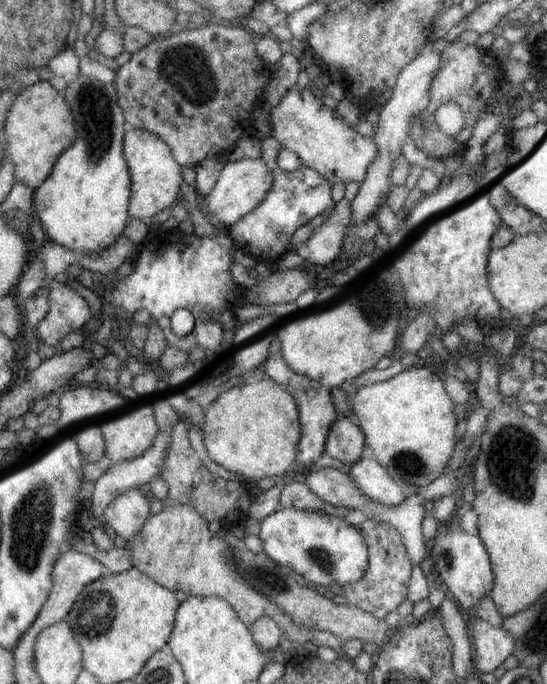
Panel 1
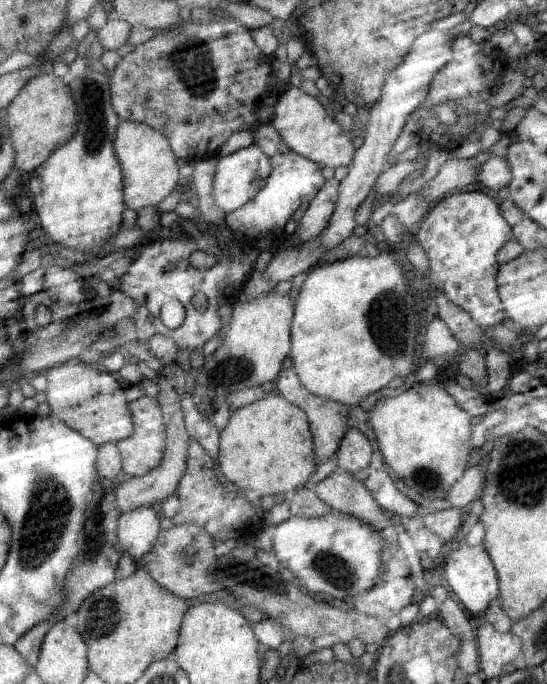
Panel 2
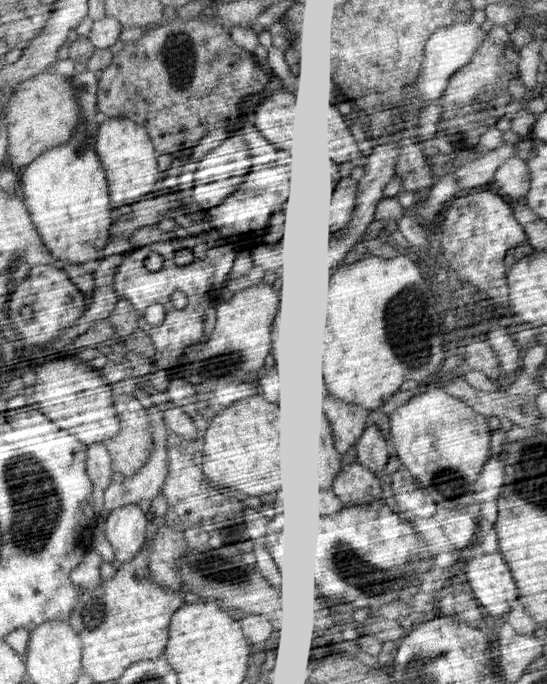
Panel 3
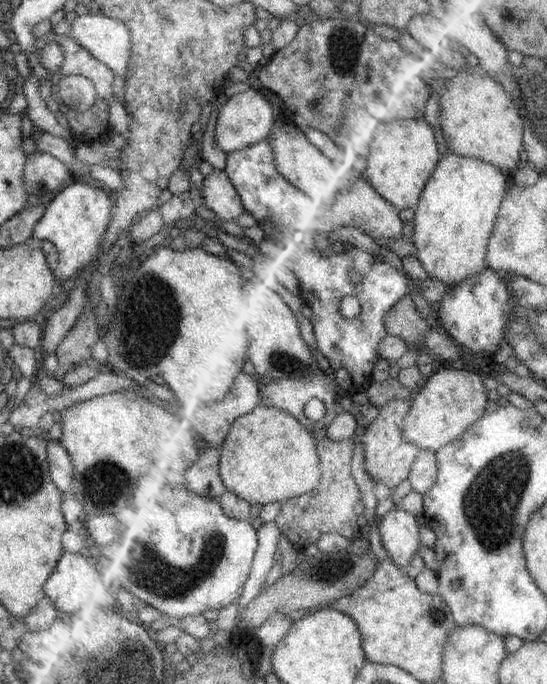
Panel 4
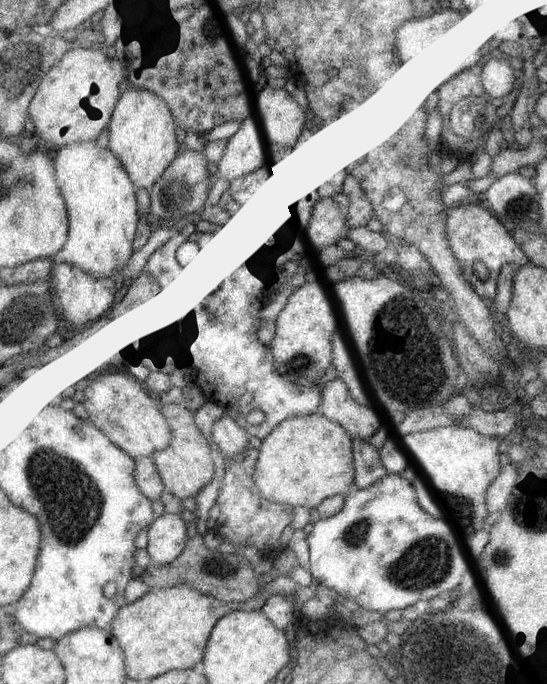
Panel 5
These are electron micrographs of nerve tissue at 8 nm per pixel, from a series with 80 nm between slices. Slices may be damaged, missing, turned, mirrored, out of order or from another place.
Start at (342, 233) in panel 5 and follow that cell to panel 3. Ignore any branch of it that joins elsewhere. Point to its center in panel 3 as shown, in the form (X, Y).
(342, 207)

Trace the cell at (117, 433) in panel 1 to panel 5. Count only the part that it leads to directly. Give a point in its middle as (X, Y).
(186, 467)

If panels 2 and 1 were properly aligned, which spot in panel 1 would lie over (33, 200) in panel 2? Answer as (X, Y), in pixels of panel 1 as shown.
(40, 211)

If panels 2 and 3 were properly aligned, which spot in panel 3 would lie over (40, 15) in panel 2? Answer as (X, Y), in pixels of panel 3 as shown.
(32, 14)

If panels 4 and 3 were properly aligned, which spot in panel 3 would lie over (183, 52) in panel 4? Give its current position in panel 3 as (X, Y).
(376, 58)

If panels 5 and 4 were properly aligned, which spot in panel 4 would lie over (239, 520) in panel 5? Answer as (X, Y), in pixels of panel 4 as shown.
(327, 516)

